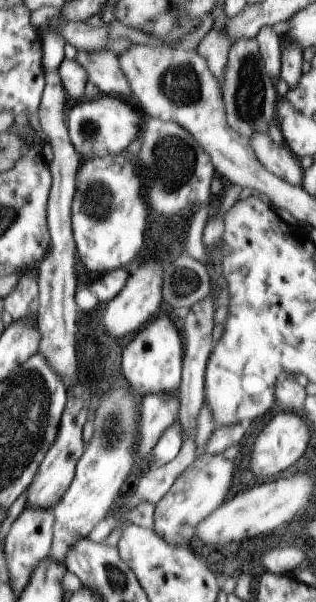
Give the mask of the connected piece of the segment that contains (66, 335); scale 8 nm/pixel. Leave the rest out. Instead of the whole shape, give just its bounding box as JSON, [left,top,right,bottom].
[36,71,80,393]

